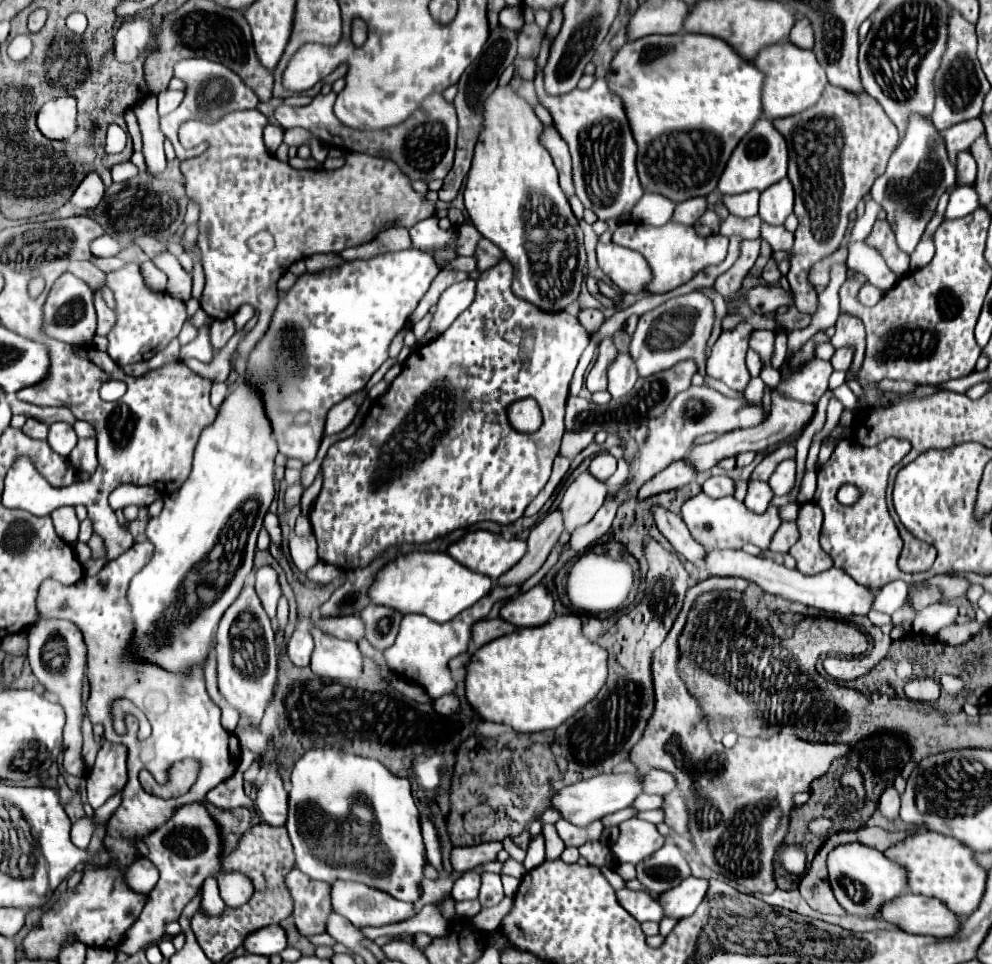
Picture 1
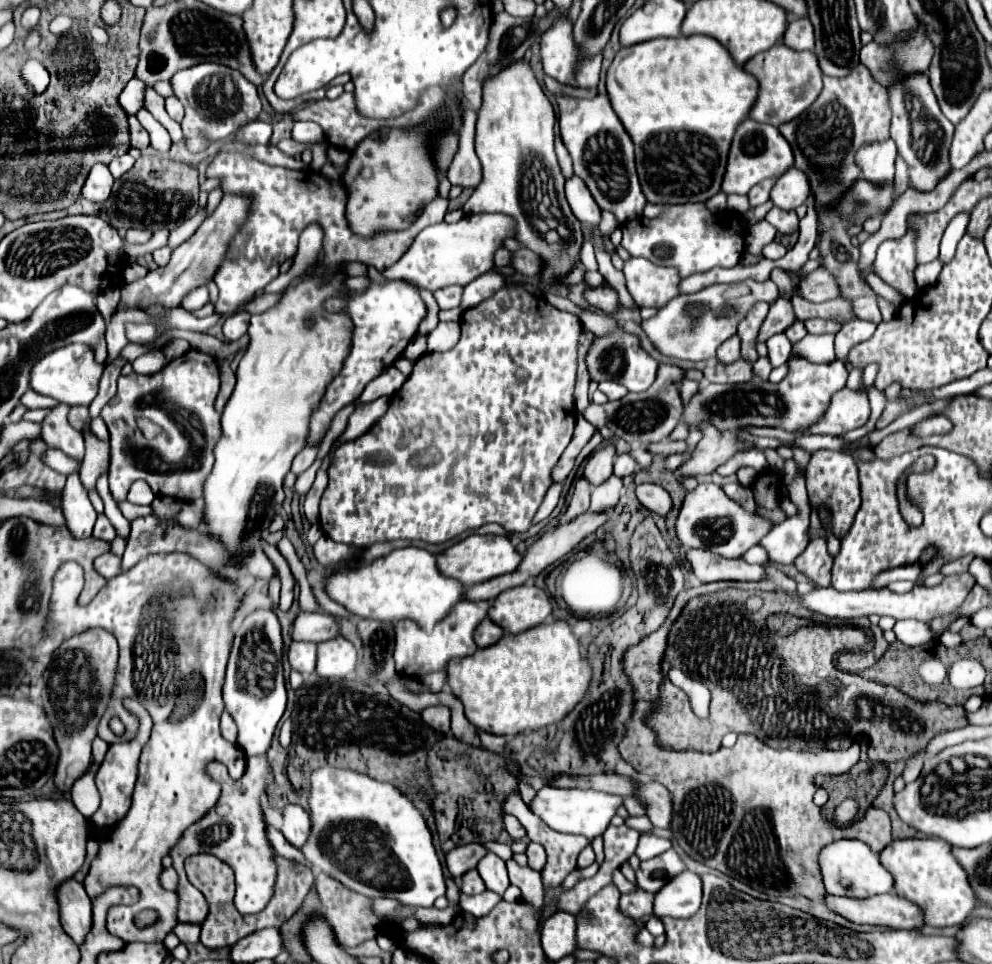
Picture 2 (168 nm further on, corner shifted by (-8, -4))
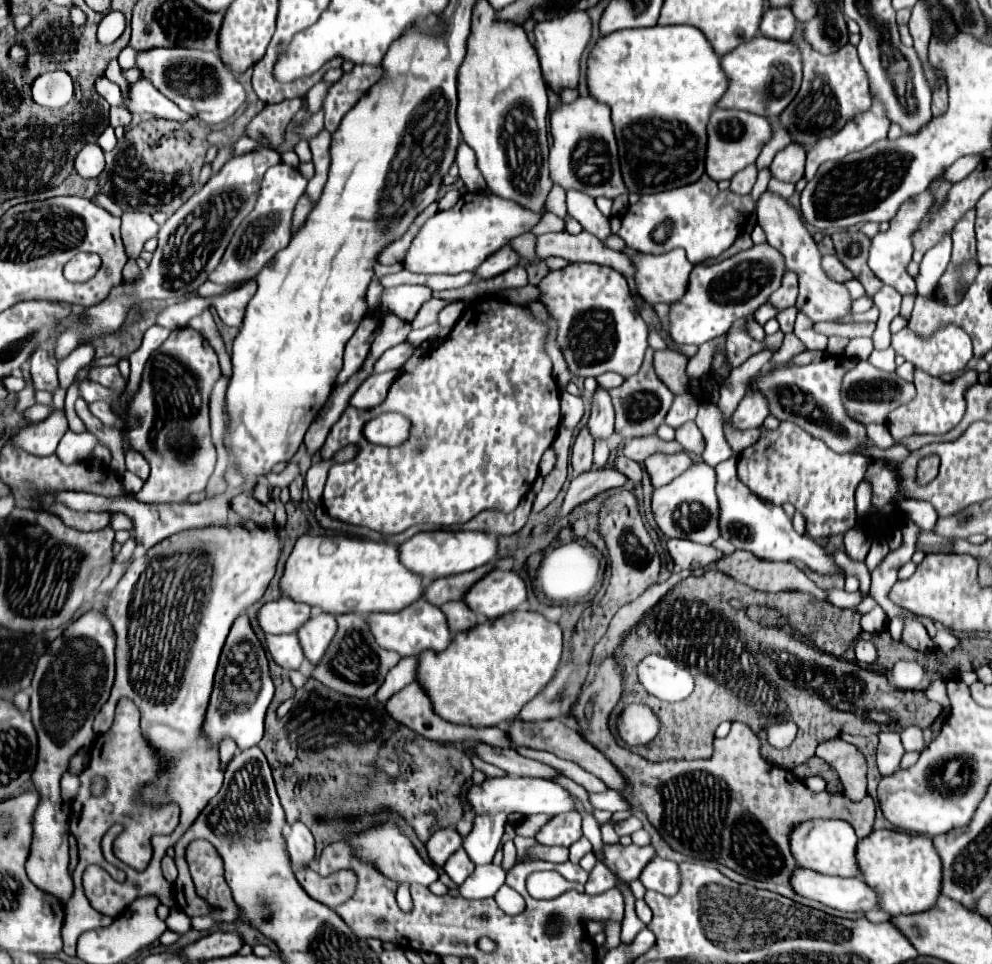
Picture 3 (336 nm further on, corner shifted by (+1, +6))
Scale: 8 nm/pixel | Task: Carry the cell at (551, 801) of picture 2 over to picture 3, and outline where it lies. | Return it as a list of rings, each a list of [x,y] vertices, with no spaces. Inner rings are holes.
[[[497,776],[497,778],[487,778],[479,786],[471,786],[467,792],[467,802],[471,804],[475,818],[473,818],[473,828],[465,836],[465,850],[469,858],[481,866],[481,864],[491,864],[497,848],[501,846],[501,836],[507,826],[507,818],[511,814],[539,814],[545,812],[549,816],[557,816],[563,812],[575,810],[571,794],[545,778],[513,778],[513,776]]]

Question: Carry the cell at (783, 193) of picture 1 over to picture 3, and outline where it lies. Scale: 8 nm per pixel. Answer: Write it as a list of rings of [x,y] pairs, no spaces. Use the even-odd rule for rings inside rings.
[[[791,142],[785,150],[779,150],[771,162],[771,174],[783,182],[797,182],[805,170],[805,146]]]

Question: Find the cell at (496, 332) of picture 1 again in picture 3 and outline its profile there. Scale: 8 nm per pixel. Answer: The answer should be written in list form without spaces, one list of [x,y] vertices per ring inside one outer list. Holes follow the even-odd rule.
[[[481,296],[477,300],[471,300],[467,304],[467,310],[463,312],[461,320],[455,324],[455,328],[451,330],[451,334],[447,336],[445,344],[431,350],[429,358],[411,374],[401,374],[397,376],[397,380],[391,384],[389,394],[385,398],[385,402],[381,402],[381,406],[375,406],[373,410],[357,410],[353,406],[347,406],[345,412],[341,414],[341,418],[333,424],[333,428],[327,434],[325,444],[321,446],[321,458],[329,460],[337,450],[345,448],[347,444],[359,444],[361,452],[355,460],[345,462],[345,464],[333,464],[329,470],[329,478],[325,484],[325,492],[323,492],[323,504],[325,510],[333,516],[339,518],[343,522],[355,524],[355,526],[367,526],[371,530],[379,530],[383,534],[399,534],[403,530],[407,530],[409,526],[415,524],[437,524],[437,526],[451,526],[451,524],[463,524],[469,522],[473,516],[477,516],[483,510],[503,510],[503,512],[511,512],[517,508],[517,504],[521,502],[521,498],[531,490],[535,478],[539,476],[539,460],[543,456],[543,452],[553,444],[557,430],[559,430],[559,386],[553,378],[553,370],[551,370],[551,360],[543,350],[545,344],[545,334],[547,334],[547,326],[537,322],[527,308],[523,306],[513,306],[513,304],[503,304],[499,300],[495,300],[493,296]],[[517,308],[517,310],[515,310]],[[515,312],[521,312],[519,318],[515,318]],[[377,412],[401,412],[405,416],[411,418],[413,422],[413,430],[411,430],[411,438],[395,448],[389,446],[377,446],[371,444],[365,436],[363,436],[363,426],[377,416]]]

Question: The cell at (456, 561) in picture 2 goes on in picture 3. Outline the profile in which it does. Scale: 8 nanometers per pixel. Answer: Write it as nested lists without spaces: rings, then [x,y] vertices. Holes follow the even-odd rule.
[[[433,530],[433,532],[417,532],[413,538],[405,540],[397,546],[399,562],[421,574],[425,580],[437,580],[443,576],[453,576],[461,572],[475,570],[477,566],[487,564],[497,554],[497,536],[483,532],[453,532],[453,530]]]

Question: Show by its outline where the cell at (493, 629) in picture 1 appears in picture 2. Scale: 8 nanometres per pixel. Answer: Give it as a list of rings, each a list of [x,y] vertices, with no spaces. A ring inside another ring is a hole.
[[[486,618],[474,632],[474,640],[476,640],[478,648],[488,648],[488,646],[496,644],[502,636],[504,636],[504,630],[498,624],[494,624],[490,618]]]

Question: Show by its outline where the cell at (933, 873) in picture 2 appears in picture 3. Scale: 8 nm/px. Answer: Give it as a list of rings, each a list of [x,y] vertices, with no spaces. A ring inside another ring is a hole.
[[[873,830],[857,844],[857,866],[865,884],[877,890],[877,906],[891,914],[913,914],[935,906],[941,892],[941,860],[929,836],[899,830]]]

